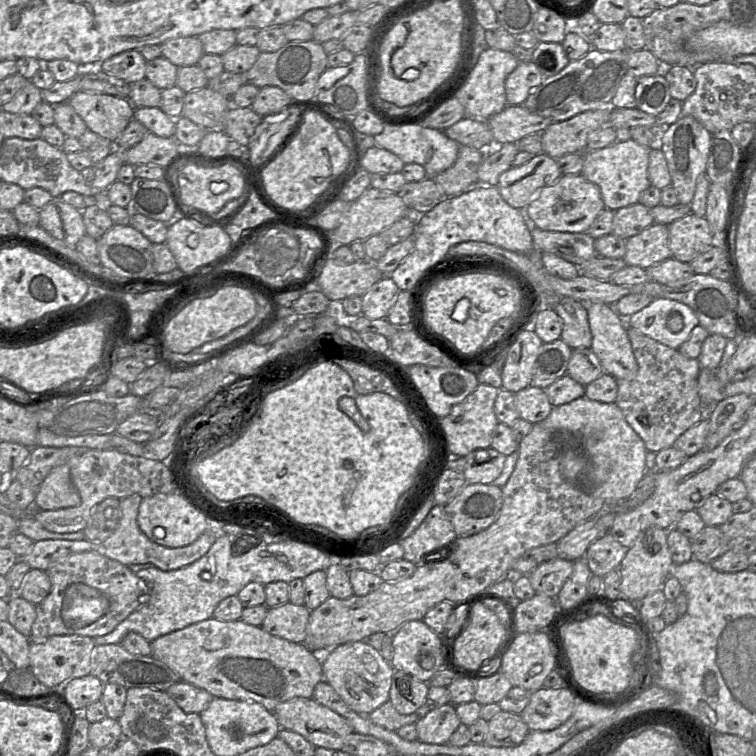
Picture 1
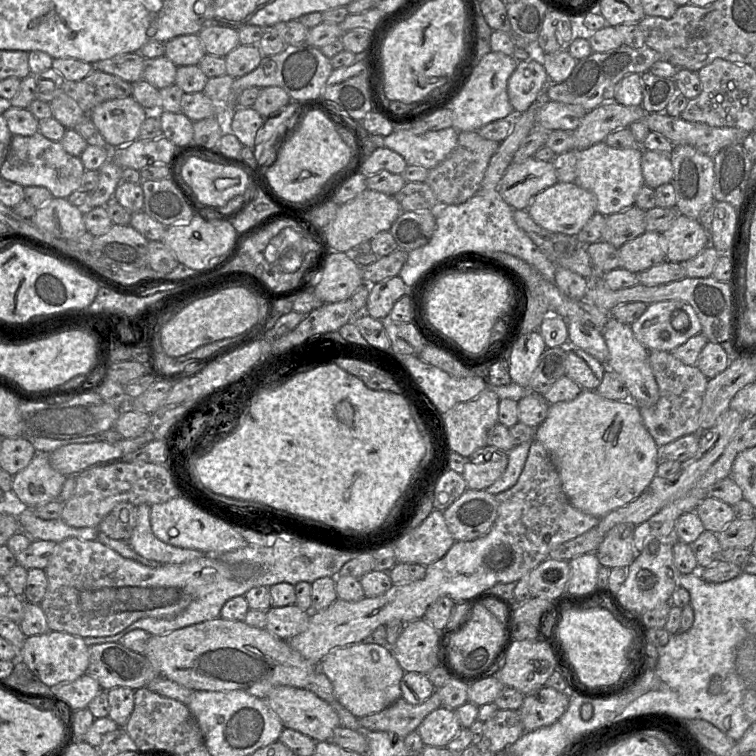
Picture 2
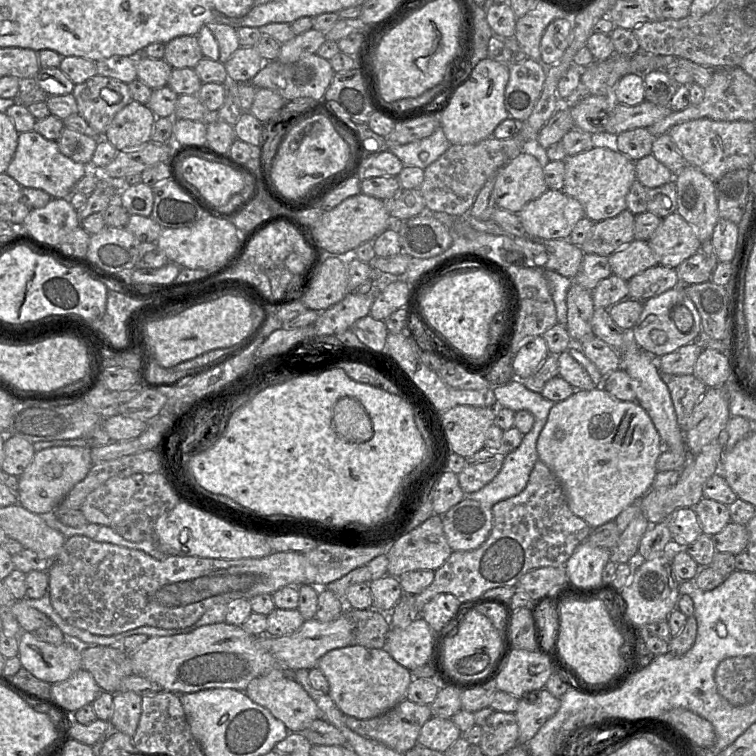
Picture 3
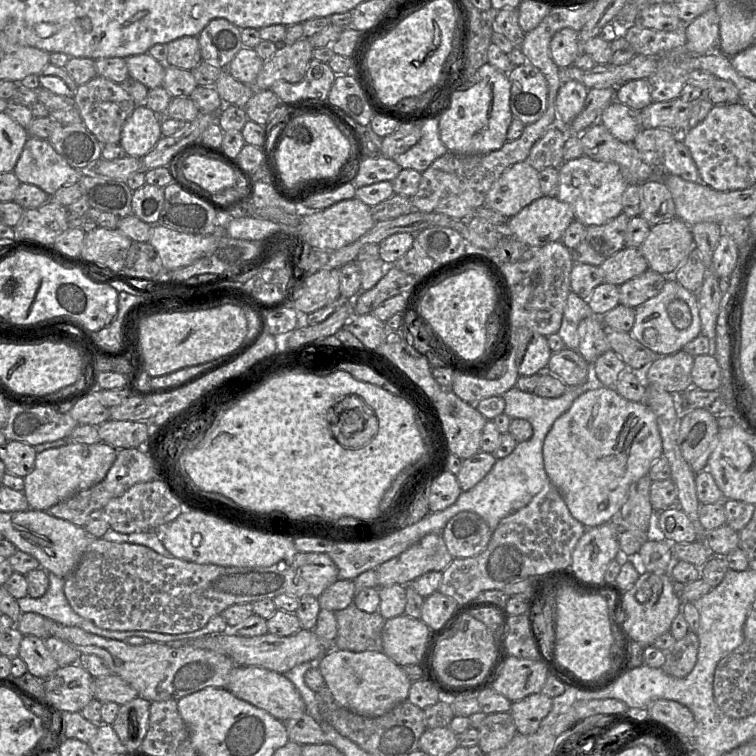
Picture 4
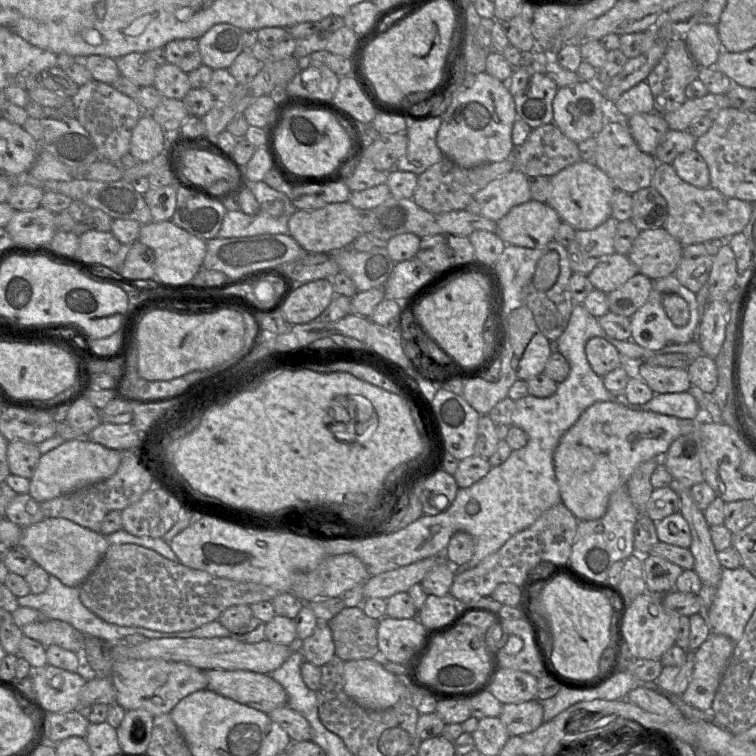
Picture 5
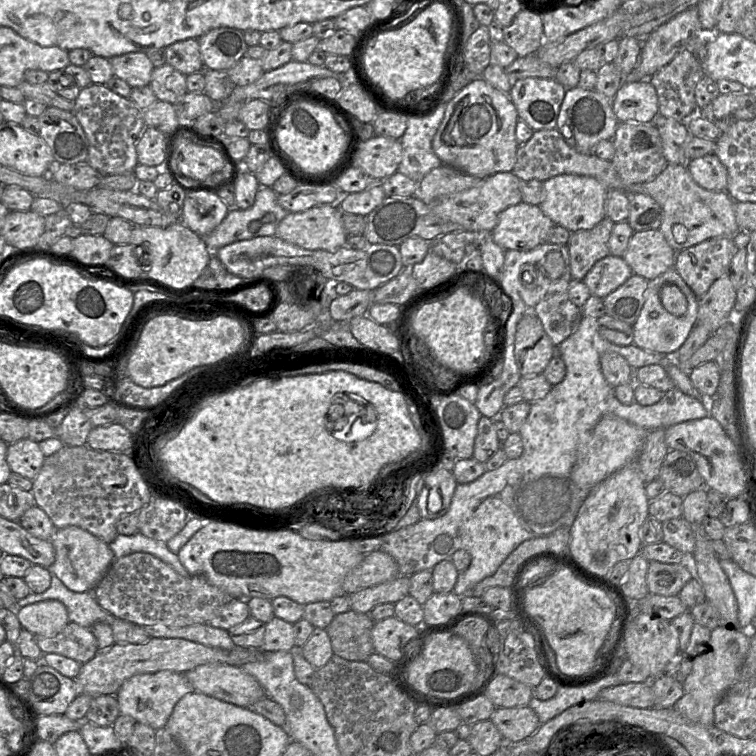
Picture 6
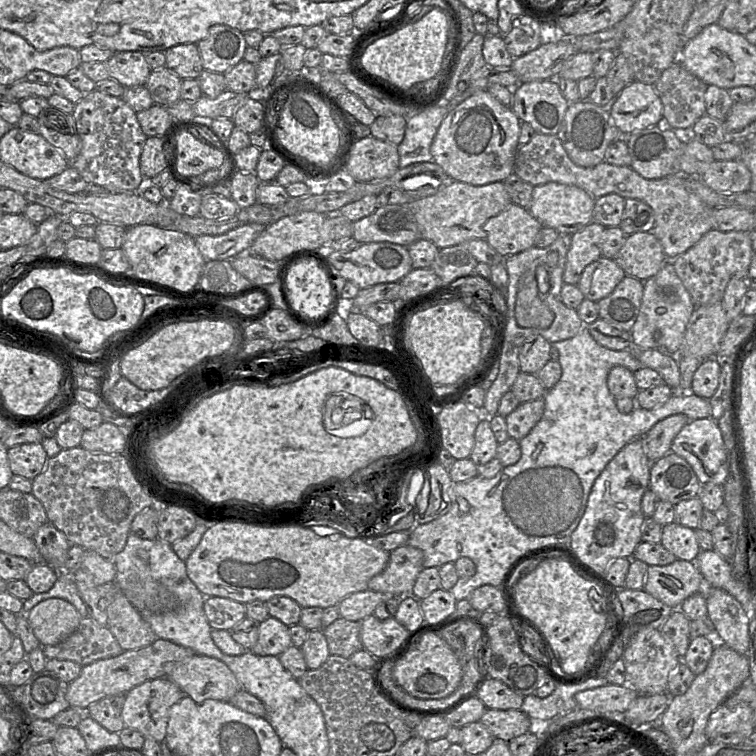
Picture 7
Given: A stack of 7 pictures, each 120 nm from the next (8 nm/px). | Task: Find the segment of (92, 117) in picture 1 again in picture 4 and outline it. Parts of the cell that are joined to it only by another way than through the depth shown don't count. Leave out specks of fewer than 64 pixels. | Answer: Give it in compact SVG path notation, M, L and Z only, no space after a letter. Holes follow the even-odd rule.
M144 103L136 106L121 131L119 144L126 155L136 158L145 156L162 137L162 117Z

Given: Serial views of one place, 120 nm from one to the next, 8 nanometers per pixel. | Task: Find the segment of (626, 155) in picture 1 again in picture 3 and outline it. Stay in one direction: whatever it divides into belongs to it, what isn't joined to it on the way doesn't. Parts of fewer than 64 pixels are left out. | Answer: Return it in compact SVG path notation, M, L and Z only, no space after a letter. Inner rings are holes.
M604 144L566 157L564 186L562 191L576 199L582 205L585 216L595 223L607 218L612 218L627 209L626 196L635 180L635 162L619 152L613 144Z

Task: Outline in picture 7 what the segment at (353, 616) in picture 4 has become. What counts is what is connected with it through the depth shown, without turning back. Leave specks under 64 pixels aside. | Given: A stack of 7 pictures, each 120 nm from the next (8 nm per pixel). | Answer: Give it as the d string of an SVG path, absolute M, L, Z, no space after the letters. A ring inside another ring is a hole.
M339 617L322 630L330 655L348 658L363 649L360 640L361 622Z

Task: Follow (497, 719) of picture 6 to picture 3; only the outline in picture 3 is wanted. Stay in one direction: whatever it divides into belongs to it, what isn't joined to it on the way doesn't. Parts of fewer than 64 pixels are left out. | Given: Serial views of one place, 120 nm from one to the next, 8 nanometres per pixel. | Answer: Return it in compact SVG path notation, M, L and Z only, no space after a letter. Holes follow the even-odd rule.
M547 689L531 691L520 698L515 712L519 727L519 743L526 744L538 730L560 708L560 698L552 695Z

